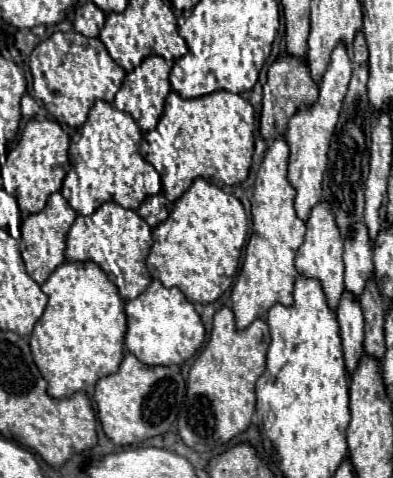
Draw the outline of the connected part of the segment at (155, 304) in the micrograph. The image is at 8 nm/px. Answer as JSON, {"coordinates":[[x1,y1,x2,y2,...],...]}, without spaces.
{"coordinates":[[153,280,143,294,129,300,125,314,125,346,133,356,137,356,139,362,147,366,181,366,185,360,193,358,205,342,205,328,193,304,181,294,179,288,165,288,159,280]]}

